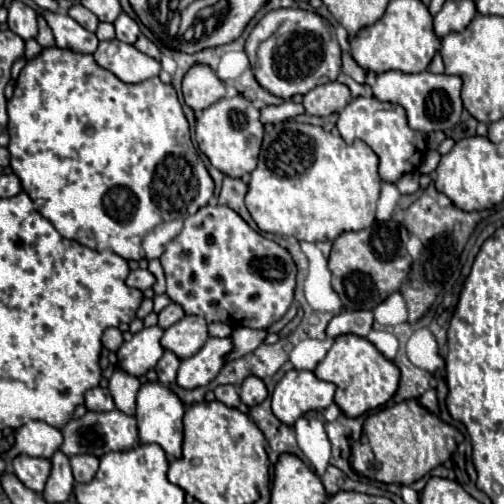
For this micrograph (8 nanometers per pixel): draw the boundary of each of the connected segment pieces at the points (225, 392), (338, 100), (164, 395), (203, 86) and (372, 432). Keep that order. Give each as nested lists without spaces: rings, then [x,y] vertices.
[[[225,384],[225,386],[217,386],[217,388],[215,388],[215,398],[217,398],[219,402],[223,402],[223,404],[231,406],[231,408],[237,408],[237,406],[241,404],[237,388],[235,388],[235,386],[231,386],[231,384]]]
[[[341,82],[333,84],[323,84],[313,88],[303,96],[303,106],[307,114],[313,116],[329,116],[333,112],[341,112],[351,100],[351,90],[349,86]]]
[[[145,382],[137,394],[137,428],[139,428],[139,442],[143,444],[159,444],[167,456],[181,456],[181,442],[183,442],[183,412],[185,404],[179,396],[163,386],[161,382]]]
[[[193,64],[183,78],[183,98],[195,112],[205,110],[225,96],[225,86],[207,64]]]
[[[405,400],[405,402],[377,410],[365,420],[361,438],[353,446],[353,452],[351,452],[351,466],[357,474],[369,480],[377,480],[385,484],[413,484],[419,478],[423,478],[429,470],[433,470],[435,466],[451,458],[453,450],[457,448],[455,436],[459,436],[459,432],[458,429],[439,420],[437,416],[429,414],[417,400]]]

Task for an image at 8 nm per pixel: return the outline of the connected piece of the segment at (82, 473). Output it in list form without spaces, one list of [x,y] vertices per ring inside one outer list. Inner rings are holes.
[[[77,454],[71,458],[71,468],[75,482],[89,482],[99,468],[99,458],[93,454]]]

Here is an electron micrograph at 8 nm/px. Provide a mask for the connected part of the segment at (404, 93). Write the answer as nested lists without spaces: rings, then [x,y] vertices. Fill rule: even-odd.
[[[391,70],[391,72],[383,72],[377,76],[377,82],[373,84],[373,94],[381,102],[401,104],[407,112],[409,126],[419,132],[433,132],[433,130],[451,132],[453,126],[461,120],[461,112],[463,112],[463,104],[459,96],[461,94],[459,76],[431,74],[431,72],[403,74],[403,72]]]

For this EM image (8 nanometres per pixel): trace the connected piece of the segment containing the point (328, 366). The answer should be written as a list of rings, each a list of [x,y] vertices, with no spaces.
[[[353,334],[337,336],[333,340],[327,356],[315,368],[315,376],[337,386],[335,404],[349,418],[363,416],[365,412],[387,404],[399,386],[399,368],[387,360],[367,338]]]

